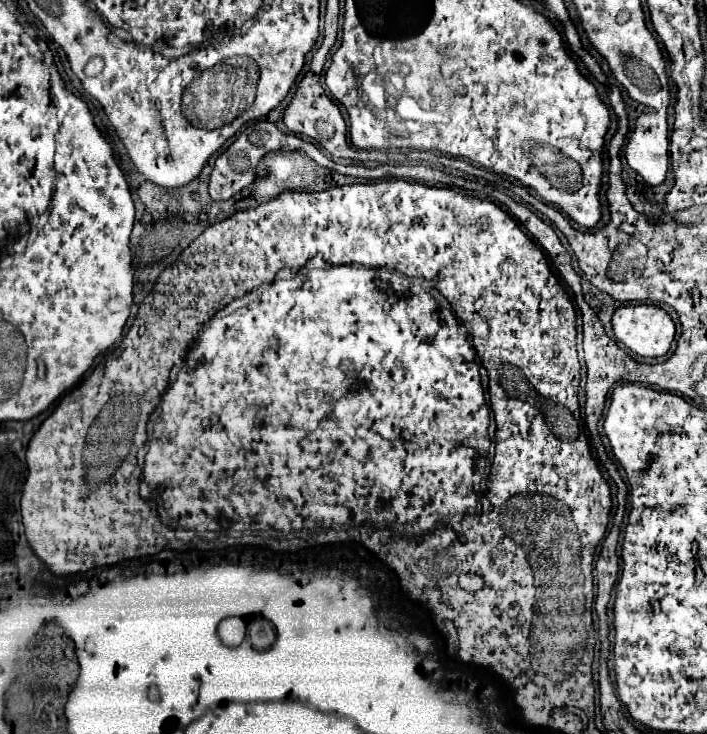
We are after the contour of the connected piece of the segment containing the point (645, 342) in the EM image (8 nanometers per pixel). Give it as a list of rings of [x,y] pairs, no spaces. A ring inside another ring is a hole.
[[[637,304],[637,306],[621,306],[615,310],[613,314],[613,334],[619,342],[623,342],[627,348],[631,348],[635,354],[643,356],[643,358],[659,358],[665,356],[671,348],[671,342],[675,338],[675,324],[671,320],[671,316],[659,308],[659,306],[651,306],[651,304]]]

